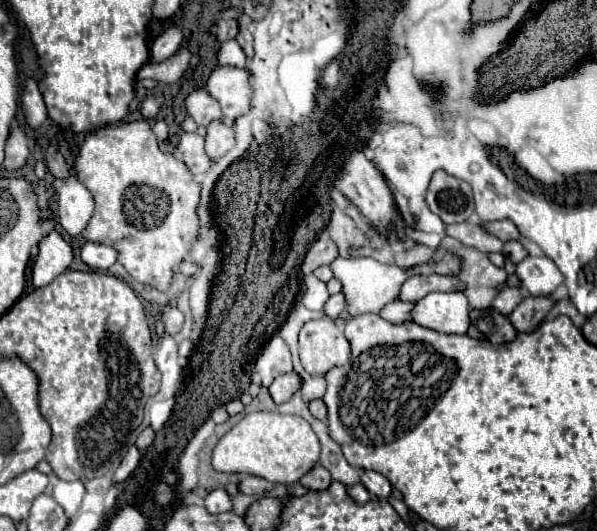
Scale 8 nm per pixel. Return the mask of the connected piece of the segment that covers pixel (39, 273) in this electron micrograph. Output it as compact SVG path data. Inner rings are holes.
M54 230L40 242L40 254L32 266L32 284L42 288L50 284L72 264L70 244Z

